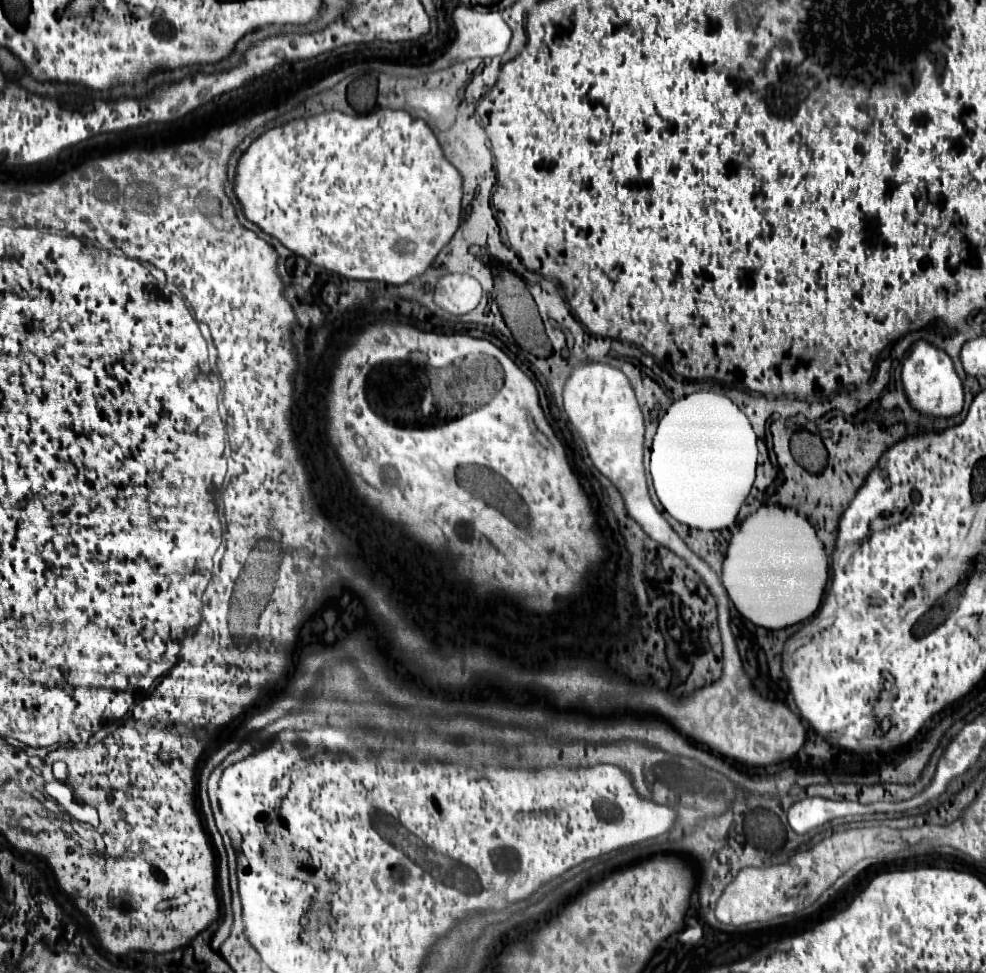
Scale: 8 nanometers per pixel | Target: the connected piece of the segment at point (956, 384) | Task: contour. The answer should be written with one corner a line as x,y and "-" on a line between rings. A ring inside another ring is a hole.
919,339
911,347
909,355
903,359
901,379
903,379
903,387
911,405
921,413
937,415
937,417
951,417
963,409
963,383
955,371
951,357
925,339

